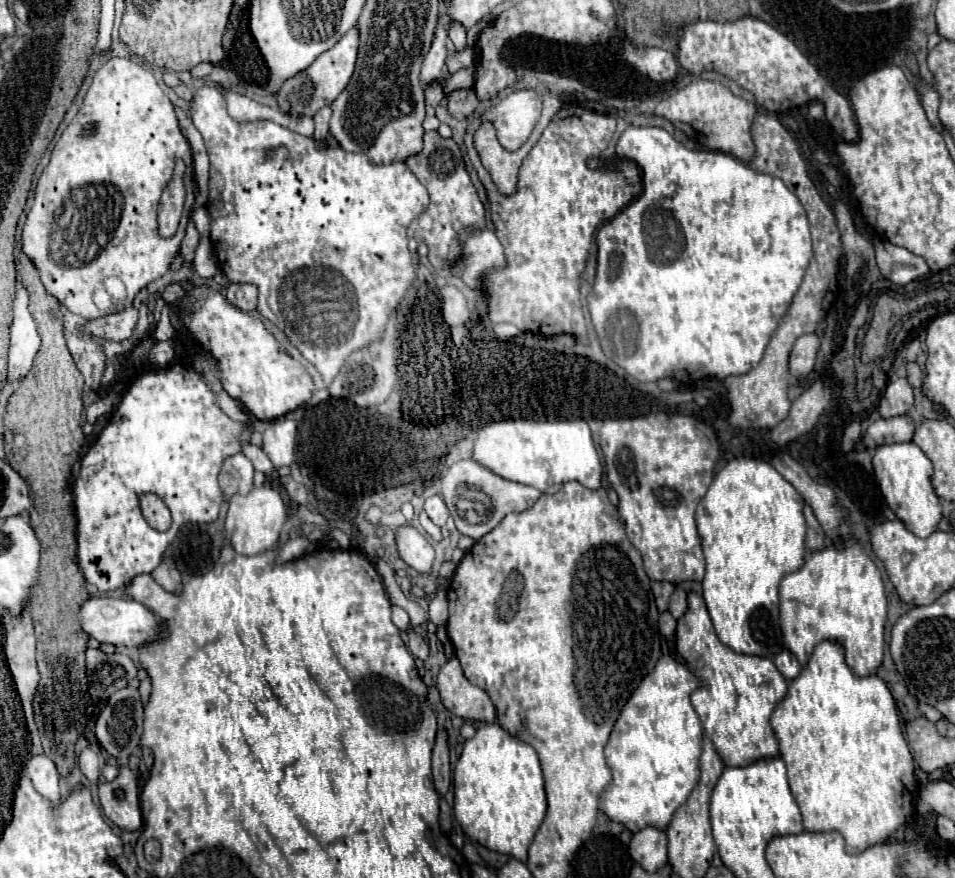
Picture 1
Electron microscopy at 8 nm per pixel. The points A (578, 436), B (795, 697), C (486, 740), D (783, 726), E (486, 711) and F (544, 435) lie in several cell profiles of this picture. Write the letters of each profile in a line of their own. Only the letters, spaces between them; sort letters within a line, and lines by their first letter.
A F
B D
C
E

